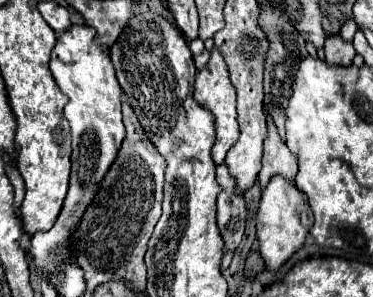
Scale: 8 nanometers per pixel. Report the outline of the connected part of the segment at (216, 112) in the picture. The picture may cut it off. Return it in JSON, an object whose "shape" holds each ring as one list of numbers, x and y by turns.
{"shape":[[214,47,212,53,210,53,210,59,206,63,204,69,198,71,196,75,196,91,194,91,194,97,204,105,204,107,210,107,212,109,212,115,216,117,216,143,212,147,212,159,216,165,224,163,224,157,228,153,228,149,238,141,238,121,236,121,236,89,234,85,230,83,230,73,228,73,228,67,220,55,220,51]]}

